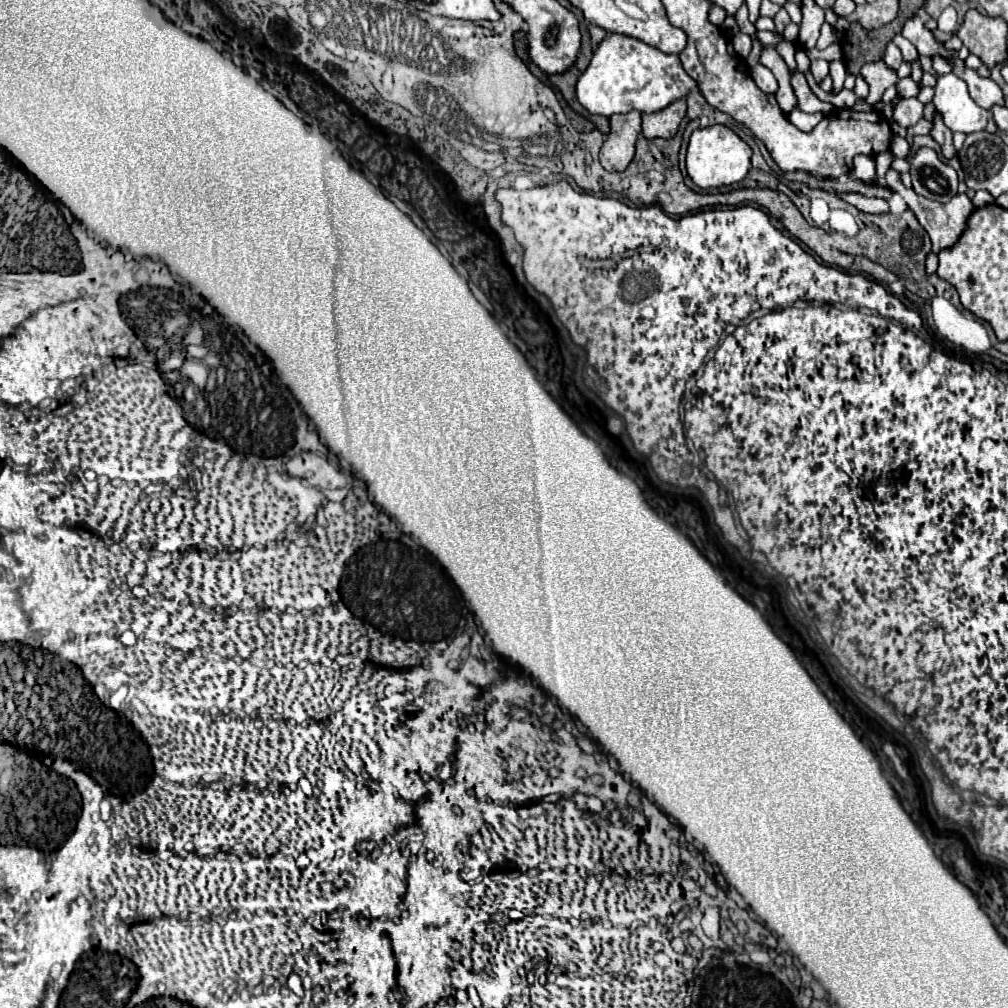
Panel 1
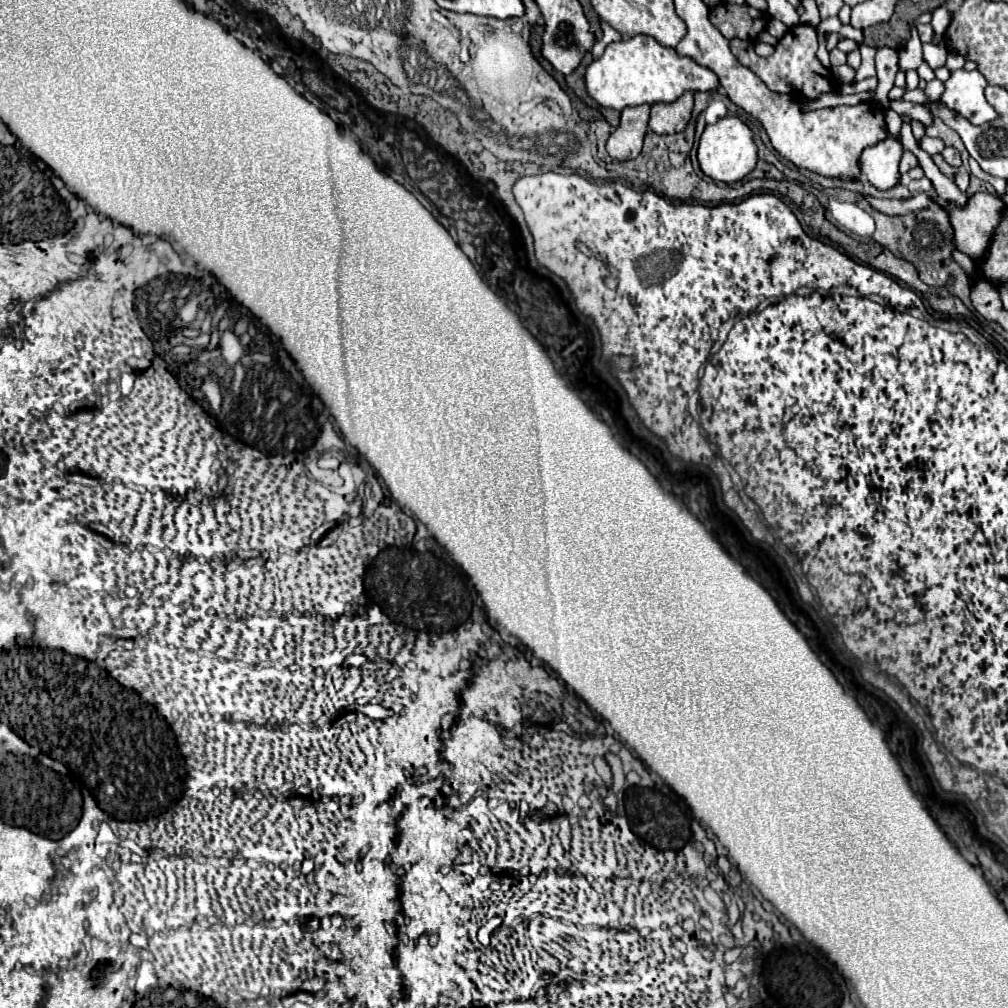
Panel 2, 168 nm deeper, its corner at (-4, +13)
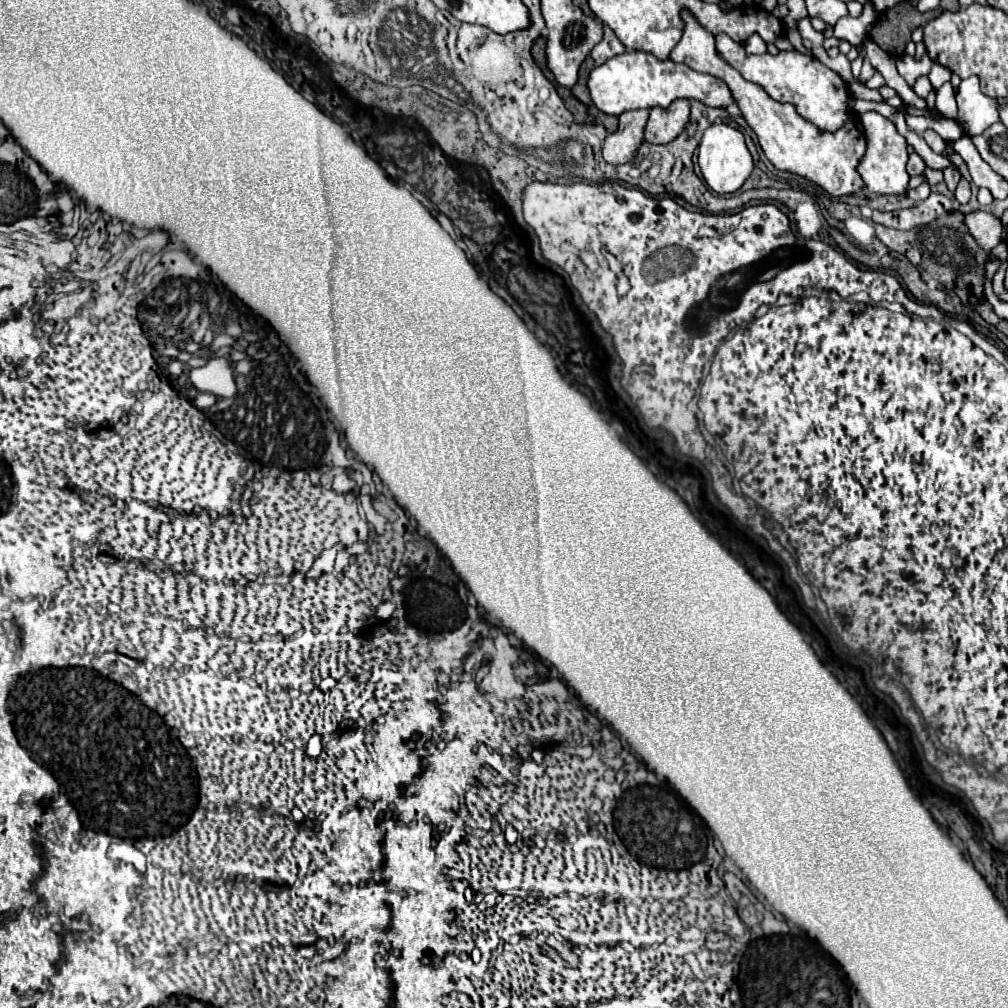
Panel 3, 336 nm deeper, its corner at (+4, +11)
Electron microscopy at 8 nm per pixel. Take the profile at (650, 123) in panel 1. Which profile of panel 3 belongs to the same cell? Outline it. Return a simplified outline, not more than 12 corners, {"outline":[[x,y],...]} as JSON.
{"outline":[[688,99],[650,109],[644,139],[668,143],[682,133]]}

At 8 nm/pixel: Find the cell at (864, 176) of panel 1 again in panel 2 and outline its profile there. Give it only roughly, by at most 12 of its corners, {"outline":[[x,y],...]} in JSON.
{"outline":[[902,141],[862,151],[860,169],[876,189],[900,183]]}

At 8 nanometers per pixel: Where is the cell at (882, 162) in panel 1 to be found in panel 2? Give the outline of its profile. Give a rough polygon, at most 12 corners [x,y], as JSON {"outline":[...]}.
{"outline":[[892,109],[884,113],[886,127],[900,135],[902,117]]}

